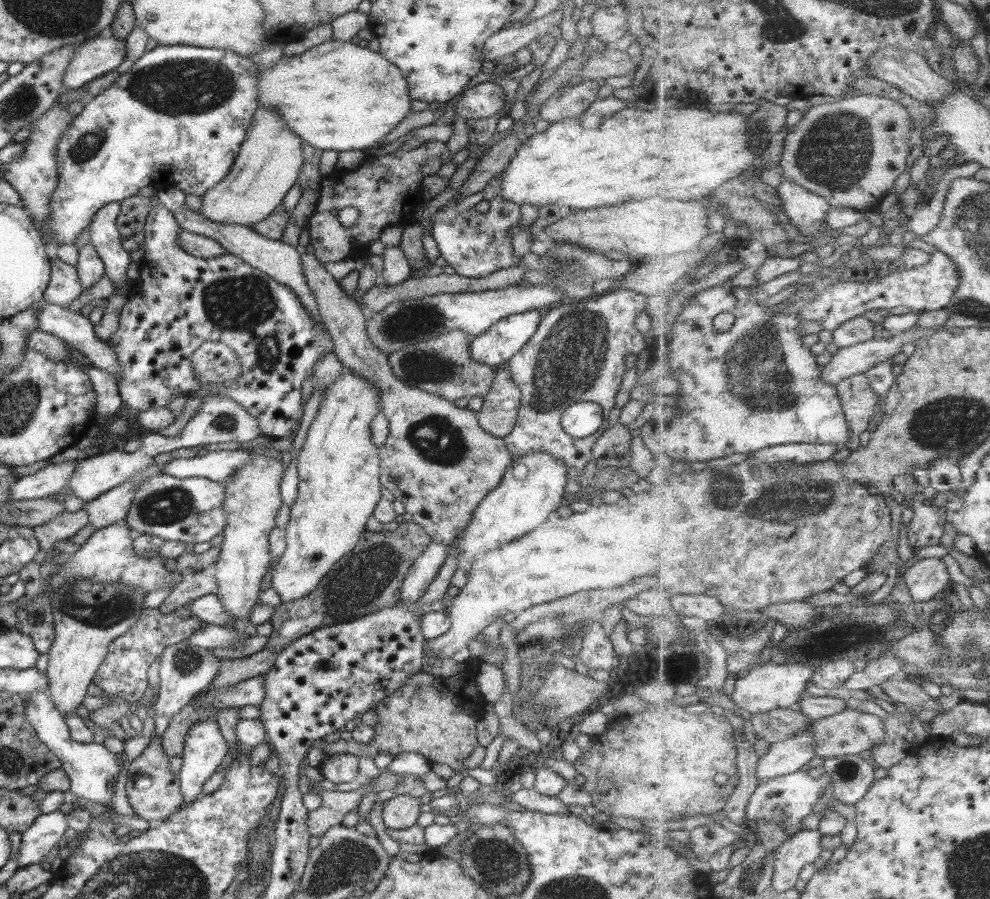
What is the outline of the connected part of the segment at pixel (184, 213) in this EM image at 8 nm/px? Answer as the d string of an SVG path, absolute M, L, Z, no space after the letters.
M183 205L181 209L177 209L173 213L174 219L177 221L181 230L187 232L209 235L225 252L241 258L249 266L259 269L261 272L274 278L278 283L286 284L300 300L301 306L305 308L307 314L315 326L322 324L317 304L312 297L311 291L306 287L304 278L300 269L300 254L297 253L295 247L289 246L280 240L269 240L263 238L260 234L253 232L249 227L238 224L219 224L211 223L199 211L191 211L187 205Z

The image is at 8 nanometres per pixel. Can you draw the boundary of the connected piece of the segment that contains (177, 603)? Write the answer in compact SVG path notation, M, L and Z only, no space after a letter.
M210 571L197 574L191 572L174 586L173 590L157 607L157 610L163 614L172 613L173 610L187 604L189 601L214 594L215 589L217 589L216 580Z

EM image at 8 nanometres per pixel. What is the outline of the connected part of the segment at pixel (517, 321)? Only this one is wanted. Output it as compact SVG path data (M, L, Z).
M532 309L500 319L483 334L472 338L469 344L471 360L492 368L507 363L531 338L541 318L538 310Z

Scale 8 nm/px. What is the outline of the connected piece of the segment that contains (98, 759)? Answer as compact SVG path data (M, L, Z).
M36 690L36 692L30 692L29 694L25 694L25 696L30 700L28 706L24 707L25 718L35 729L39 740L60 760L60 768L70 782L70 788L68 790L71 791L77 799L85 799L91 803L108 807L109 801L111 801L111 797L113 797L113 787L115 787L120 773L120 766L114 754L111 754L102 744L93 743L93 741L87 744L81 744L71 740L66 724L62 719L62 714L54 707L47 692L38 692L38 690Z

